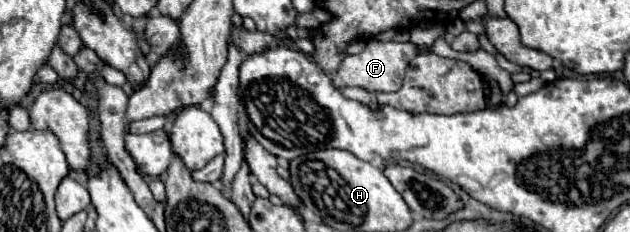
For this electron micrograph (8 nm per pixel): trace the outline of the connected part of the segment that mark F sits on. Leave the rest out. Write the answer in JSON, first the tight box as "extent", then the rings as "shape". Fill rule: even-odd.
{"extent":[333,41,419,93],"shape":[[[367,41],[365,49],[357,55],[349,55],[343,59],[337,75],[333,77],[333,85],[337,89],[341,87],[363,87],[367,91],[383,91],[393,93],[403,85],[405,67],[411,59],[419,55],[417,47],[413,43],[399,43],[399,41]]]}

